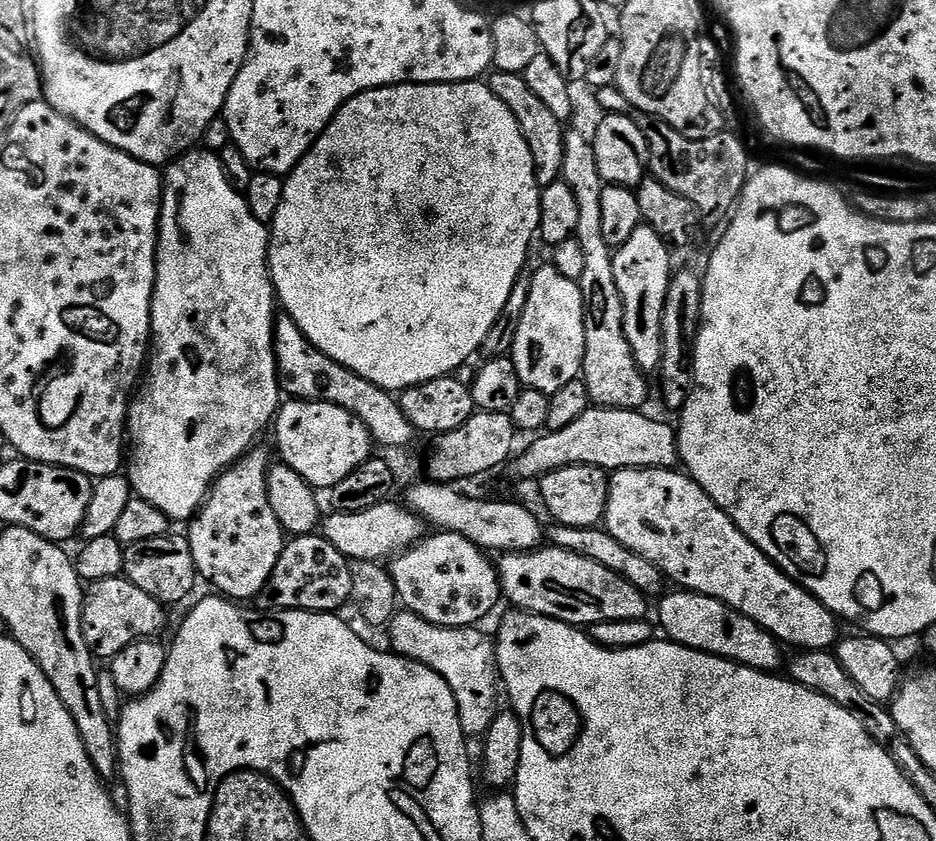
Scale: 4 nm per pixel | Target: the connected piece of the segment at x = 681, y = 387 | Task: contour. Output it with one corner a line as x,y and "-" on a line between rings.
677,271
666,294
666,310
662,310
662,362
658,369
660,396
672,414
679,413
692,393
692,345
700,328
702,306
701,273

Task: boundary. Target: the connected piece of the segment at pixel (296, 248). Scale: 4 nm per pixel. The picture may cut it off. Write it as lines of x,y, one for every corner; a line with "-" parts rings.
464,80
461,84
392,84
389,88
375,88
369,92
358,94
352,100
347,100
336,111
336,116
326,126
326,130
316,139
314,146
305,154
297,168
289,172
284,180
282,190
282,206
278,206
278,214
274,214
270,225
270,239
268,241
268,271
272,273
272,285
276,288
276,298
279,307
302,330
302,334
308,339
309,344
314,345
322,354
326,354
334,362
338,362
343,368
349,368
354,374
366,378
374,386
385,388
387,392
399,394
405,388
412,388
416,384
425,384
434,378
453,375
468,359
479,353
486,334
490,334
490,326
498,322
498,314
502,314
502,306
510,298
510,290
514,290
514,282
525,271
524,263
528,260
528,247
538,236
540,227
540,194
541,187
536,183
536,171
534,170
534,158
530,154
530,146
526,146
526,138
522,138
522,130
510,114
510,110
488,89
487,83
480,80

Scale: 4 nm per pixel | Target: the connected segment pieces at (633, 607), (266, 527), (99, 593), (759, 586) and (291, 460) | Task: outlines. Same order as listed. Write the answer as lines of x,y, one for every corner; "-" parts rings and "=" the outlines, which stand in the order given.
541,546
531,552
509,552
499,557
498,571
505,601
508,599
517,609
549,616
564,624
591,626
603,620
630,622
649,615
649,601
626,578
566,549
=
253,450
226,469
212,485
207,500
187,525
190,554
194,554
196,575
213,584
215,591
236,602
259,597
268,584
274,566
286,543
284,527
274,518
268,497
270,459
264,452
=
111,576
105,580
93,580
87,585
87,595
84,598
84,609
82,610
82,634
86,638
86,646
92,651
93,657
97,661
111,661
126,646
130,646
139,640
147,640
155,637
156,632
160,632
164,628
164,612
165,605
159,604
154,598
150,598
150,594
138,590
138,586
134,586
128,580
120,576
=
617,468
608,482
608,501
602,521
603,527
622,544
653,564
673,585
720,600
726,606
738,610
746,618
758,622
781,645
793,644
793,649
822,652
837,643
838,617
818,598
814,598
801,584
791,580
771,558
766,555
694,482
680,470
670,468
=
289,399
281,403
275,428
279,459
317,490
333,488
373,455
373,438
361,420
342,406
323,404
321,400

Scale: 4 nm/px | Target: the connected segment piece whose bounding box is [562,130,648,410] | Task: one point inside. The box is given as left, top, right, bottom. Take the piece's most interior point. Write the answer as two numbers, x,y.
613,380

